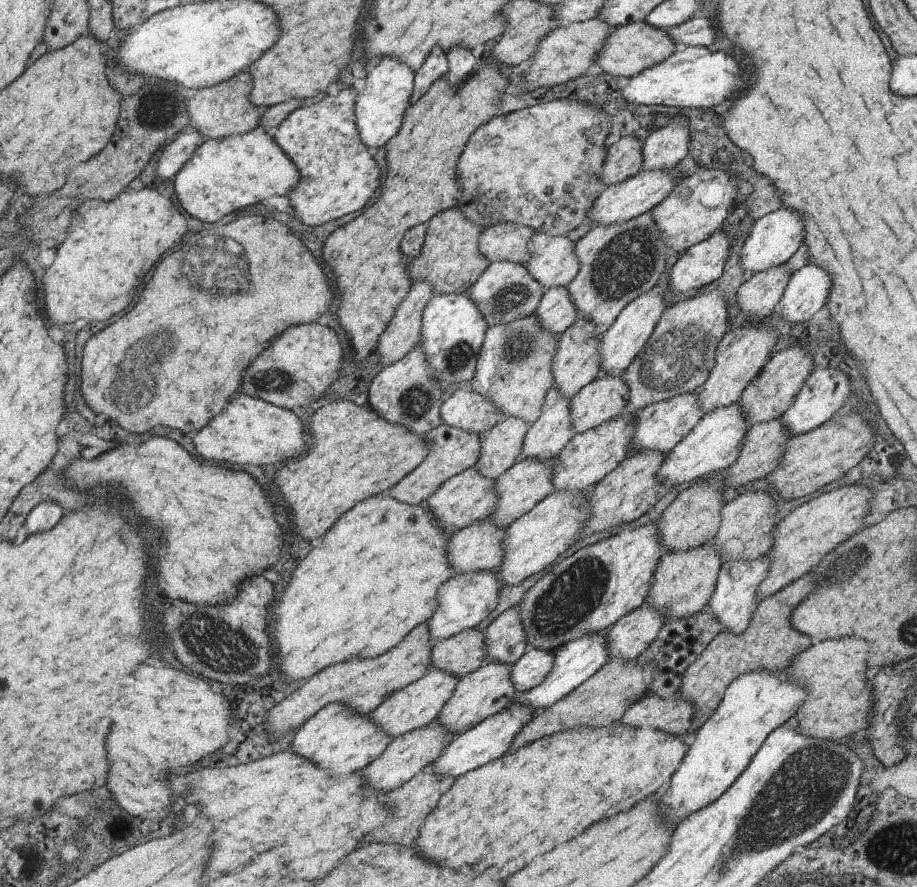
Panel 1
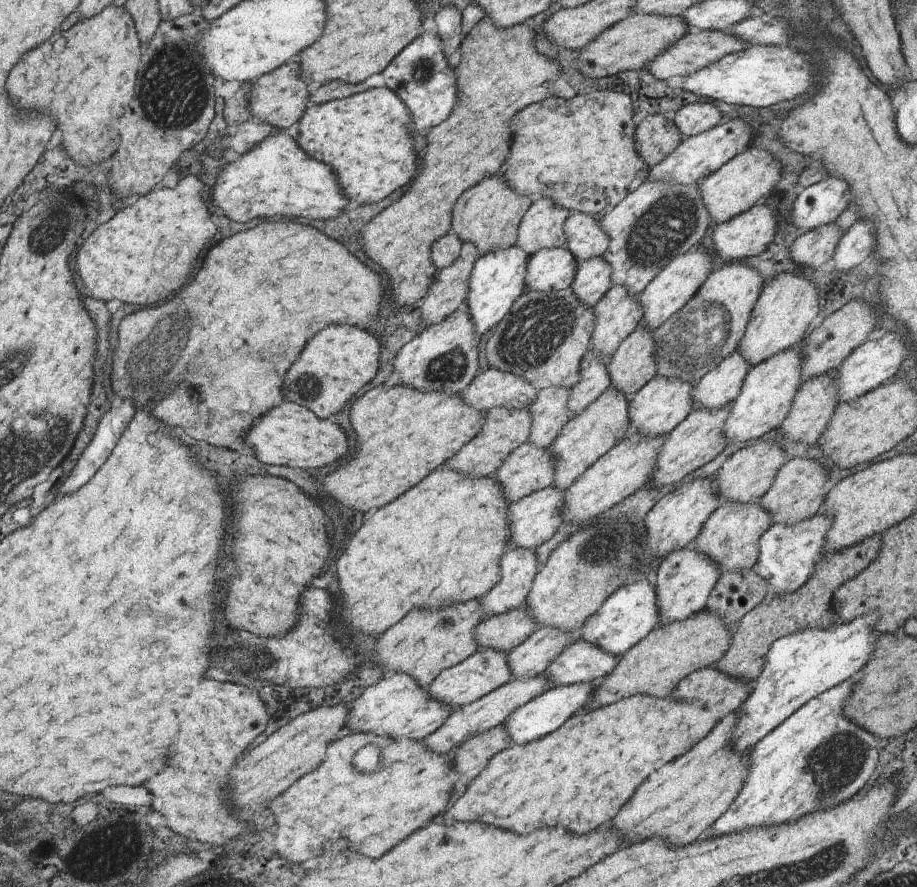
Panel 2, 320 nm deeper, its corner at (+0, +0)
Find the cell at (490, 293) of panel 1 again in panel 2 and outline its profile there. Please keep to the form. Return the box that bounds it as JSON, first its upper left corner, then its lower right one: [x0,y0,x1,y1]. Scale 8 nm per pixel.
[525,247,578,292]

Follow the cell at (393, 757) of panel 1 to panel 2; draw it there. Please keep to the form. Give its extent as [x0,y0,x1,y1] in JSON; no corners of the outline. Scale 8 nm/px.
[424,674,552,755]

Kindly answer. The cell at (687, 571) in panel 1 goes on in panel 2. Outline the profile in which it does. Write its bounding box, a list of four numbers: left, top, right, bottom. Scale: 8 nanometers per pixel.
[693,501,774,571]

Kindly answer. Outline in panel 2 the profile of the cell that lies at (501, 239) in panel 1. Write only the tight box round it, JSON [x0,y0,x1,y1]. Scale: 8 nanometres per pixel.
[518,197,572,256]

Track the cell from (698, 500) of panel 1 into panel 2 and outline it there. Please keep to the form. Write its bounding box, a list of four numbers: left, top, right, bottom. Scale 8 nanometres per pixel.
[715,440,788,503]

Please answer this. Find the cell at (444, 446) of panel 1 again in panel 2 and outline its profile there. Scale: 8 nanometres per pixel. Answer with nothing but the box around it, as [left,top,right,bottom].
[444,406,533,477]

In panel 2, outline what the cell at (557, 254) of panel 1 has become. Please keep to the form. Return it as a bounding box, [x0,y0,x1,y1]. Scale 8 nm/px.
[564,212,610,264]

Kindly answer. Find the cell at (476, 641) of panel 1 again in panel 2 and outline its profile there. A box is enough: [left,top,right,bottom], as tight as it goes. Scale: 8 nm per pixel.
[476,608,539,651]

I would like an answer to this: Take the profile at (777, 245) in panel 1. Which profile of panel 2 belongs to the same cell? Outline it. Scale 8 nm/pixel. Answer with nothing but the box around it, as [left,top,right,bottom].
[792,178,852,233]

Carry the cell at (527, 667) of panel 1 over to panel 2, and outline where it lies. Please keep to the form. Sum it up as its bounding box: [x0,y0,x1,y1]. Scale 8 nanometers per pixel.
[545,640,622,687]

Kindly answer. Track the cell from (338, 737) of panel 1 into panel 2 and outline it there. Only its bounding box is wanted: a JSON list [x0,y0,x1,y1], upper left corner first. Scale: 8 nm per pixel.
[346,672,454,740]

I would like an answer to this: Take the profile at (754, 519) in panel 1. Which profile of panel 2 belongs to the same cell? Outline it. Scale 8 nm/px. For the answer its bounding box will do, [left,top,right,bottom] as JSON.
[760,457,830,523]

